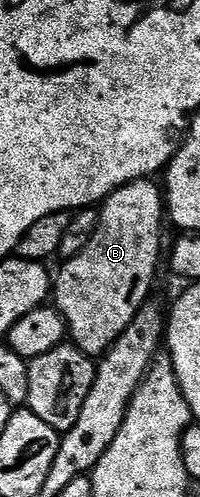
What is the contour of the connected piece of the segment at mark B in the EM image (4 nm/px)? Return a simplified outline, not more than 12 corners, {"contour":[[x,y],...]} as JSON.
{"contour":[[147,178],[98,210],[54,278],[71,345],[109,351],[149,301],[166,199]]}

